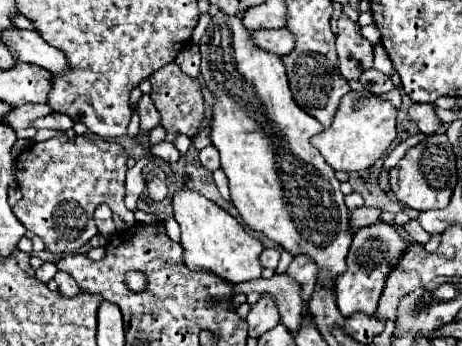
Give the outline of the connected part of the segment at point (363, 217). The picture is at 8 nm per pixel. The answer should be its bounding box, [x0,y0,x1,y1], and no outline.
[349,207,381,233]

